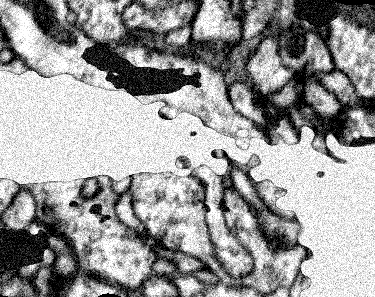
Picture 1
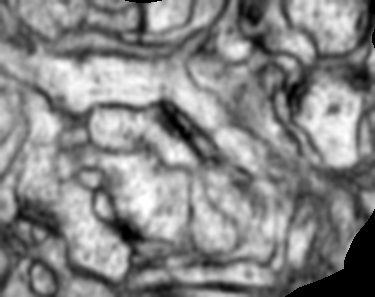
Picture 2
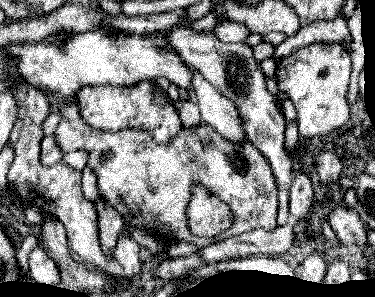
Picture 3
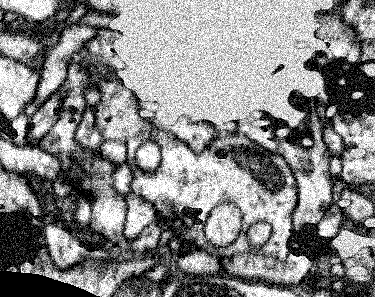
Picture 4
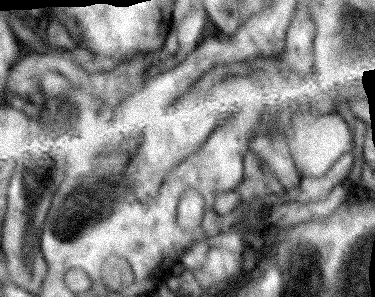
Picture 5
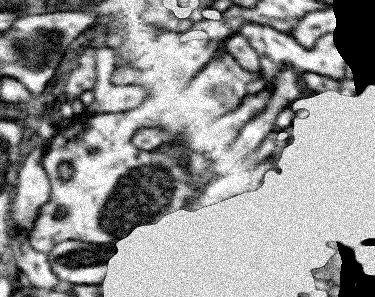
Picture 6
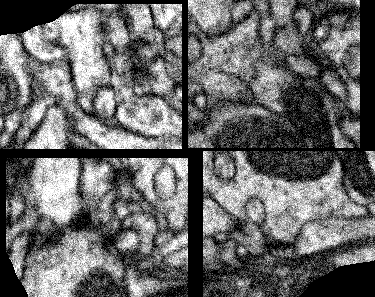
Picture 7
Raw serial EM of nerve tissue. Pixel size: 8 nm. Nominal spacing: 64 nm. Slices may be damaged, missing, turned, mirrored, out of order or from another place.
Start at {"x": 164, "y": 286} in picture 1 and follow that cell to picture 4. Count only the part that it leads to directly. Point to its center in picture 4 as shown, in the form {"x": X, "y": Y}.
{"x": 199, "y": 263}

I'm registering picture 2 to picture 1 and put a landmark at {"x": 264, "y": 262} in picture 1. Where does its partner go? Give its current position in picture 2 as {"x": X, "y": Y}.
{"x": 253, "y": 228}

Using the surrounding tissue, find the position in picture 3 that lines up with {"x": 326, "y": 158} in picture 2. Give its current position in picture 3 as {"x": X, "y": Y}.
{"x": 311, "y": 123}

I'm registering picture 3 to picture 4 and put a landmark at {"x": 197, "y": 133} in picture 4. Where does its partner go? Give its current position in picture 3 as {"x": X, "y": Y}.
{"x": 158, "y": 123}

